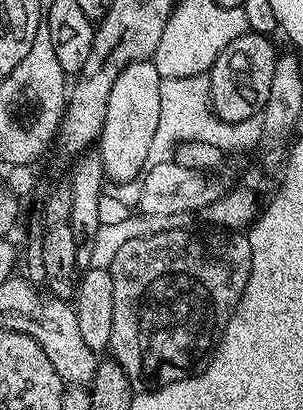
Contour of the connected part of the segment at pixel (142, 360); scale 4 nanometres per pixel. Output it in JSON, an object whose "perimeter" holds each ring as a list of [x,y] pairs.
{"perimeter":[[[187,229],[161,231],[127,241],[112,257],[112,337],[109,354],[131,381],[155,379],[155,384],[175,383],[196,375],[210,362],[226,330],[230,314],[248,285],[252,249],[242,233],[193,235]]]}

